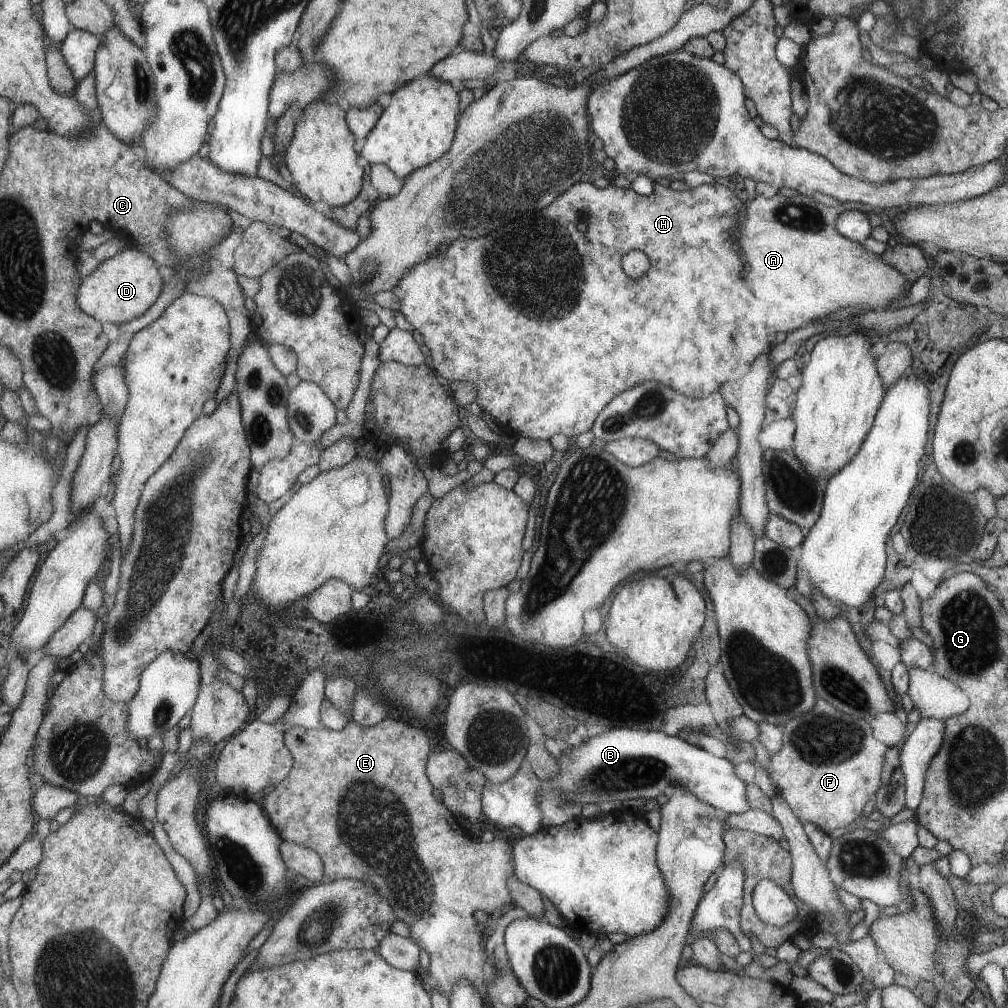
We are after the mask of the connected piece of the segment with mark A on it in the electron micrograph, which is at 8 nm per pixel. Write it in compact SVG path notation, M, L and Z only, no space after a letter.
M777 193L772 198L757 195L747 204L745 222L741 224L737 242L741 242L741 252L751 266L748 271L750 286L757 298L761 298L767 308L765 317L769 318L769 334L776 332L788 333L811 323L817 318L823 318L841 308L864 309L865 311L878 311L890 306L908 294L906 278L895 268L882 261L880 255L867 251L857 241L845 238L834 225L837 216L846 210L873 212L881 216L882 212L892 219L893 216L913 208L921 208L922 203L905 204L897 208L873 208L861 202L847 202L845 206L827 207L818 203L810 195L796 195L790 198L779 196Z

